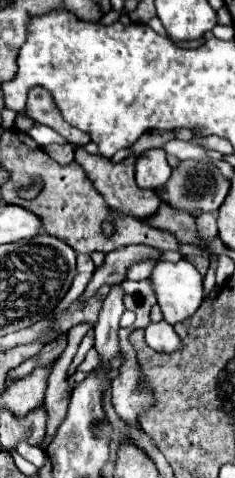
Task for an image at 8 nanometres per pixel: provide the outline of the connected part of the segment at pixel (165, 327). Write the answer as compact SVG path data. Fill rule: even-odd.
M161 320L157 324L151 322L145 328L145 342L155 352L175 352L181 348L181 338L175 334L173 326L167 324L165 320Z

